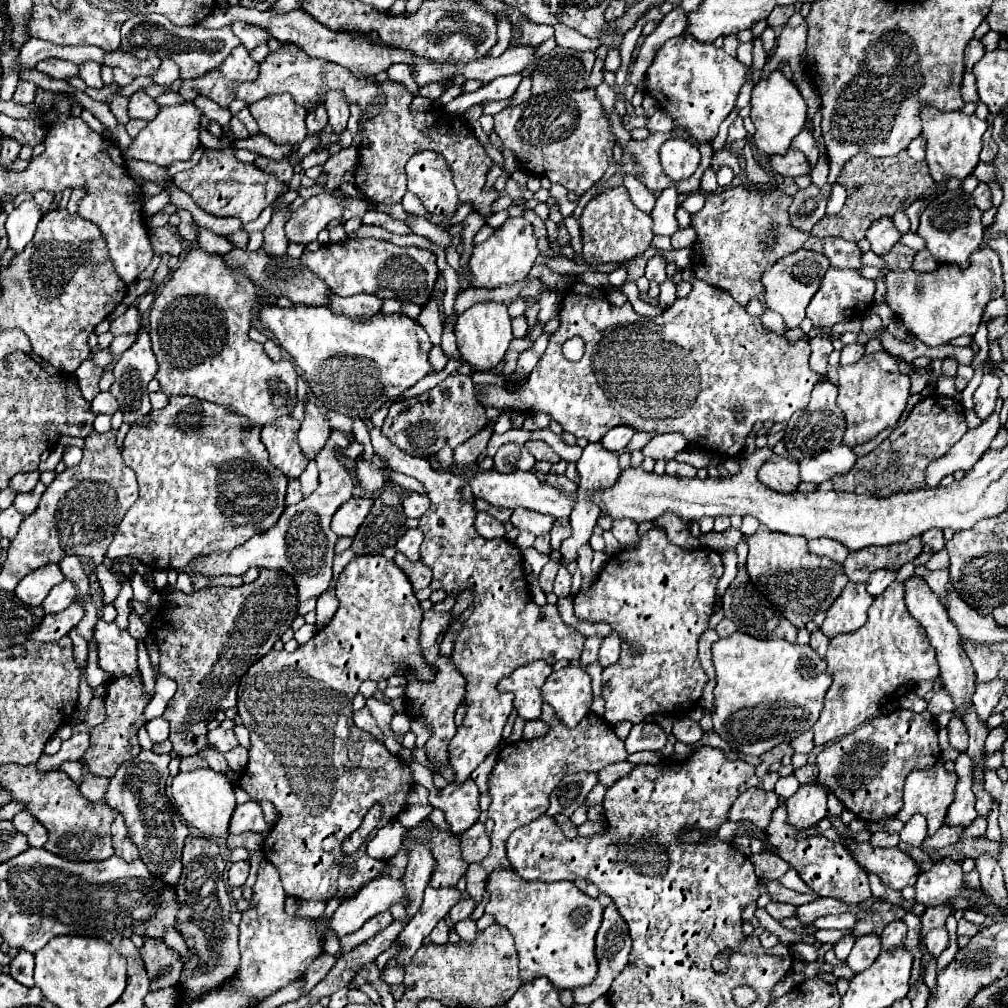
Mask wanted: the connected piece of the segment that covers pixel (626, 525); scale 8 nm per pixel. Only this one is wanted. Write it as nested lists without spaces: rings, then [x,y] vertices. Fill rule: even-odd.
[[[620,520],[620,522],[614,522],[614,524],[612,524],[612,530],[610,530],[610,532],[612,532],[614,538],[620,542],[622,548],[634,548],[636,542],[638,542],[636,528],[638,528],[636,522]]]

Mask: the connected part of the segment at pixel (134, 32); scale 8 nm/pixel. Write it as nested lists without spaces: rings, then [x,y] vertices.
[[[136,14],[126,20],[124,24],[124,40],[118,48],[122,54],[130,54],[138,60],[148,60],[148,58],[172,58],[178,68],[180,68],[180,78],[184,80],[196,80],[214,70],[224,62],[224,58],[236,48],[240,40],[232,34],[228,26],[220,30],[206,30],[202,26],[176,26],[168,22],[168,18],[160,14]]]

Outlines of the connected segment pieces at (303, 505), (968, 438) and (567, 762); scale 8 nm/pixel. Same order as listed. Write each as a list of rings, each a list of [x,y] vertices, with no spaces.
[[[330,444],[324,450],[320,450],[320,454],[316,456],[316,464],[320,470],[318,488],[304,502],[298,502],[296,506],[288,506],[280,516],[280,520],[276,522],[276,526],[268,528],[262,534],[256,534],[236,550],[230,552],[218,550],[206,556],[196,556],[188,564],[188,568],[192,568],[196,574],[202,574],[206,578],[216,578],[222,574],[242,576],[252,566],[282,568],[294,576],[300,602],[308,598],[318,598],[322,592],[326,592],[332,580],[334,544],[338,540],[338,536],[330,528],[330,518],[342,506],[342,502],[352,498],[352,490],[356,482],[352,472],[340,462],[336,450]]]
[[[992,412],[982,424],[974,430],[968,430],[958,444],[954,444],[944,458],[932,462],[926,470],[926,484],[928,488],[936,488],[938,482],[954,474],[956,470],[970,470],[974,462],[990,448],[990,442],[994,440],[996,432],[1000,428],[1000,418],[996,412]]]
[[[544,704],[542,720],[550,726],[548,734],[542,738],[520,740],[516,744],[504,746],[490,774],[488,818],[494,820],[494,832],[490,836],[492,848],[488,856],[480,862],[486,872],[492,872],[494,868],[504,864],[510,866],[506,858],[508,836],[516,828],[540,818],[548,810],[548,798],[566,774],[600,772],[604,766],[628,758],[628,752],[624,750],[624,742],[614,734],[612,724],[598,714],[588,714],[576,728],[568,728],[554,716],[552,708]]]

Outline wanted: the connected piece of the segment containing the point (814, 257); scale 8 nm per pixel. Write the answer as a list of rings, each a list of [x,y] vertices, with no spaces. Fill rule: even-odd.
[[[798,250],[782,260],[778,260],[772,268],[762,274],[762,284],[766,288],[766,306],[778,314],[782,314],[788,328],[798,328],[798,324],[806,316],[806,306],[820,288],[824,272],[830,268],[830,262],[824,254],[812,250]]]

